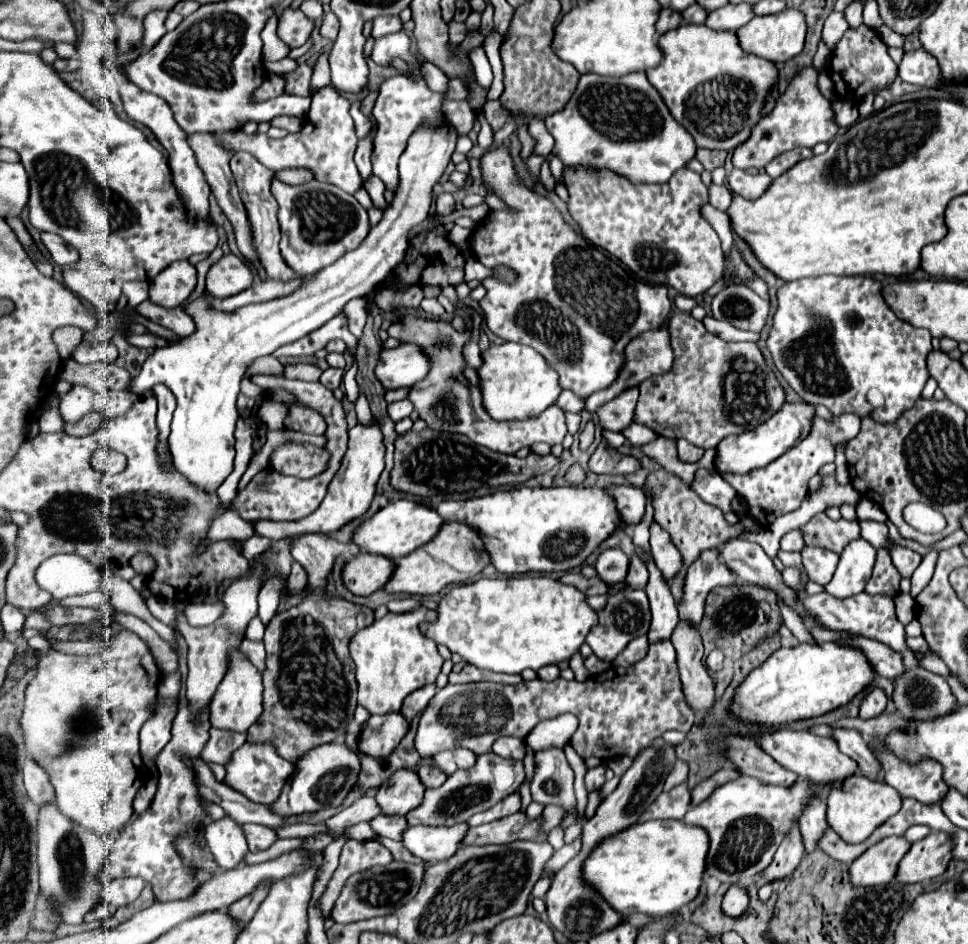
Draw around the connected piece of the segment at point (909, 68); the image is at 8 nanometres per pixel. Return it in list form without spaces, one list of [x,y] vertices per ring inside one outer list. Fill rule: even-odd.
[[[924,48],[904,52],[898,74],[904,82],[916,84],[916,86],[926,86],[926,88],[934,88],[942,78],[940,64]]]

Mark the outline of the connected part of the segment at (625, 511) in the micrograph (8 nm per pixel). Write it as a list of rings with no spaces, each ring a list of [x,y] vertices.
[[[610,484],[604,488],[614,500],[616,500],[616,508],[620,512],[620,516],[624,516],[624,520],[628,520],[628,524],[638,524],[640,518],[644,516],[644,506],[646,506],[646,496],[640,488],[634,486],[620,486],[620,484]]]

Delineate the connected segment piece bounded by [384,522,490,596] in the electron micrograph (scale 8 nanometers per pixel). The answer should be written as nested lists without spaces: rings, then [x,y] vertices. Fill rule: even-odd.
[[[450,522],[450,524],[444,524],[430,542],[426,542],[424,546],[416,548],[408,556],[394,562],[394,572],[386,582],[384,590],[392,594],[398,594],[398,592],[420,594],[420,596],[438,594],[442,588],[450,584],[460,584],[474,578],[478,572],[482,572],[484,566],[488,566],[488,562],[490,562],[488,554],[476,530],[458,522]]]

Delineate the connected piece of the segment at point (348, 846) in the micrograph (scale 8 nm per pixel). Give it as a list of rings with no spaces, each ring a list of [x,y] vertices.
[[[350,840],[344,844],[342,848],[342,854],[340,854],[340,864],[336,868],[336,872],[332,874],[324,894],[320,896],[320,912],[322,916],[330,916],[332,914],[332,908],[346,884],[346,880],[352,876],[352,874],[358,874],[358,872],[364,872],[372,866],[386,866],[390,864],[394,858],[390,854],[390,850],[386,846],[382,846],[380,842],[358,842],[358,840]]]

